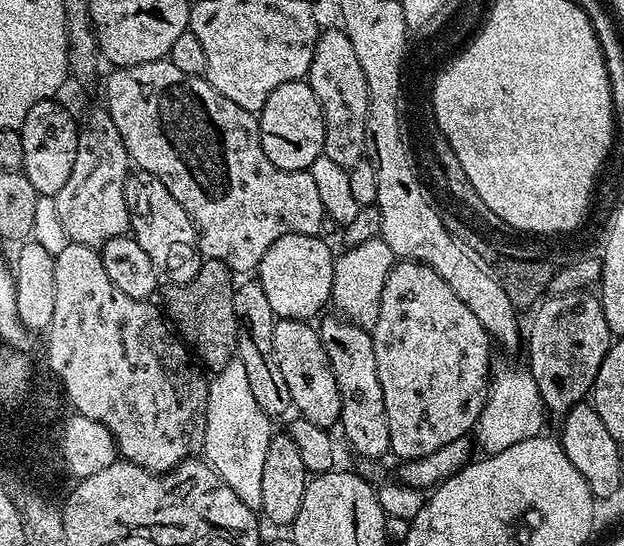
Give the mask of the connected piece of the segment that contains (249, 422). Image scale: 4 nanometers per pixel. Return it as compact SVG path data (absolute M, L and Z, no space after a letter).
M233 359L215 370L208 383L206 435L202 453L213 471L224 480L226 487L230 487L230 491L234 491L234 495L238 495L246 507L254 510L259 510L262 503L262 467L266 463L266 451L274 432L271 424L273 422L268 414L254 400L246 367L239 359Z

